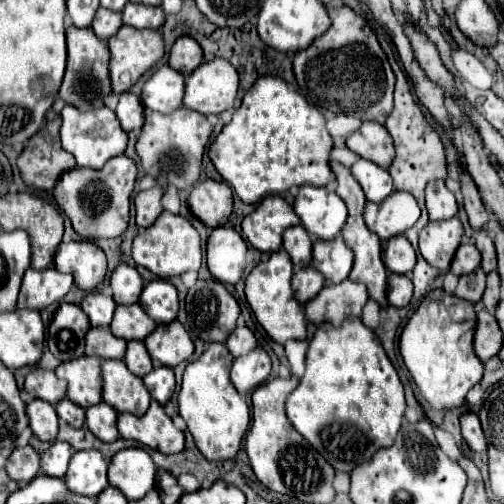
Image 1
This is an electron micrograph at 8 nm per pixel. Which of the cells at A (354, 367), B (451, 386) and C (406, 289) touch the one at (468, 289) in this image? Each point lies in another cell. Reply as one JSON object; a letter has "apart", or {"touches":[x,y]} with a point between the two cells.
{"A":"apart","B":{"touches":[464,299]},"C":"apart"}

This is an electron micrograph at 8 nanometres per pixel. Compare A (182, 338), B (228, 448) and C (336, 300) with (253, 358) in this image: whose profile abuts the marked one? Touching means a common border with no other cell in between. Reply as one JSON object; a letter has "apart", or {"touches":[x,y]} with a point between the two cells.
{"A":"apart","B":{"touches":[232,382]},"C":"apart"}

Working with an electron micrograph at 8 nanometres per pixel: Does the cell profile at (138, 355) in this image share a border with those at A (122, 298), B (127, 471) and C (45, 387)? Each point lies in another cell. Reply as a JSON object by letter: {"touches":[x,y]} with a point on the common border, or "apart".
{"A":"apart","B":"apart","C":"apart"}

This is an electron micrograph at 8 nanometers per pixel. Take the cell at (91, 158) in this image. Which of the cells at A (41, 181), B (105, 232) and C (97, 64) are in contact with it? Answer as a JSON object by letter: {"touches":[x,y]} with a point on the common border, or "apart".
{"A":{"touches":[60,141]},"B":{"touches":[100,167]},"C":{"touches":[83,110]}}

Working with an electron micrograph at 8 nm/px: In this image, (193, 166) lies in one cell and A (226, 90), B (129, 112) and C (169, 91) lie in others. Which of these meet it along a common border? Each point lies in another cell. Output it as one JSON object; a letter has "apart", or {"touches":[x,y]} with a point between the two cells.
{"A":{"touches":[196,110]},"B":{"touches":[143,122]},"C":{"touches":[164,113]}}

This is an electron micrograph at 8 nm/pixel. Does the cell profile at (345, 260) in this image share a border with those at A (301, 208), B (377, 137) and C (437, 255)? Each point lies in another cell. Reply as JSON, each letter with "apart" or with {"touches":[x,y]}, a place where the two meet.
{"A":{"touches":[327,238]},"B":"apart","C":"apart"}

